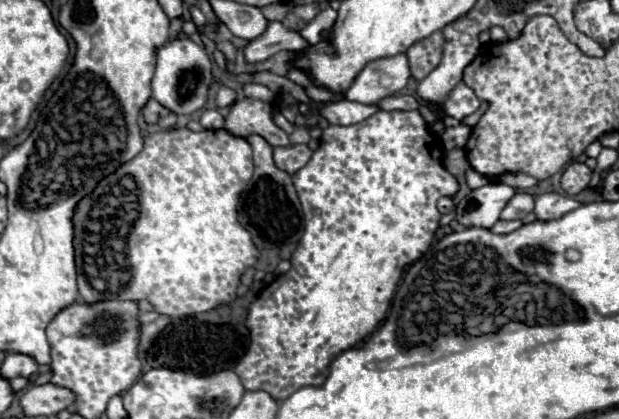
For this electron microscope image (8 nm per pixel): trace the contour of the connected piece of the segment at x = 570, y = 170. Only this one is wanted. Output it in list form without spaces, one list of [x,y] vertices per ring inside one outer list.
[[[570,162],[566,166],[566,170],[562,172],[560,186],[562,186],[562,190],[566,194],[574,196],[574,194],[582,192],[588,186],[590,176],[592,176],[592,170],[586,164],[582,164],[582,162]]]

